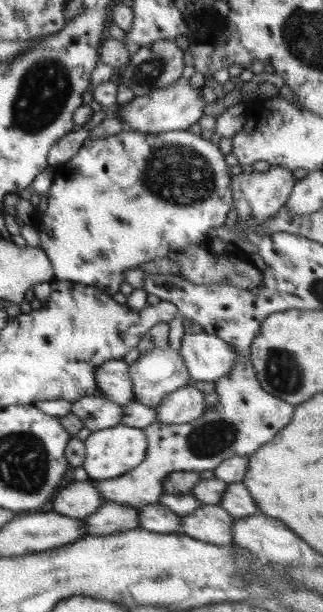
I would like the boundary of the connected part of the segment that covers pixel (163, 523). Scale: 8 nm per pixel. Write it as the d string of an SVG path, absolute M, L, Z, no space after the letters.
M157 503L142 505L138 510L139 529L158 533L179 533L182 527L182 515L169 507Z

